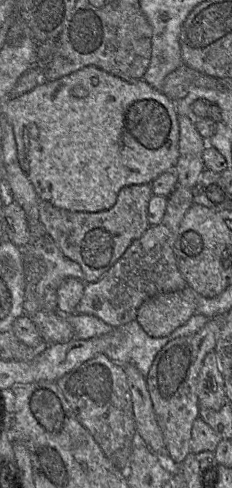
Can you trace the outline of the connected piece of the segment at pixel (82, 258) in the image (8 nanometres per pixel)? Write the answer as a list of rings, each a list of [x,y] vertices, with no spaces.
[[[150,184],[127,186],[120,190],[112,208],[95,213],[71,212],[57,208],[48,201],[40,200],[39,219],[63,255],[80,265],[83,272],[83,281],[85,283],[93,283],[106,274],[125,254],[131,244],[139,239],[149,228],[147,212],[152,196]]]

